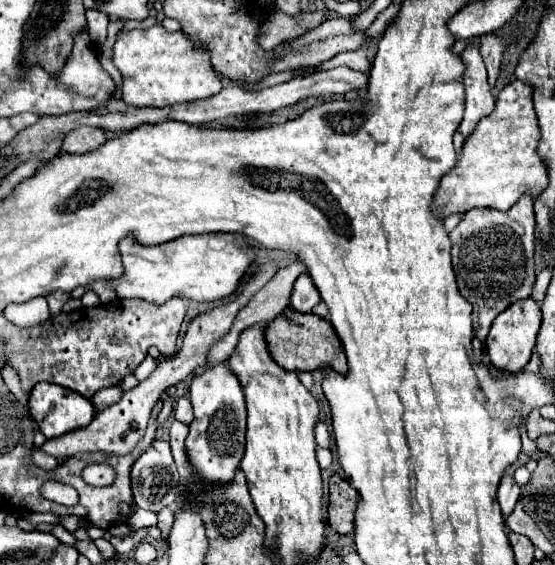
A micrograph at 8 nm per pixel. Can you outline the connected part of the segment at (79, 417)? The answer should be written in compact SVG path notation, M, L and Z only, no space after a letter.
M47 382L33 386L29 394L29 412L45 438L83 428L95 418L95 406L89 398Z

